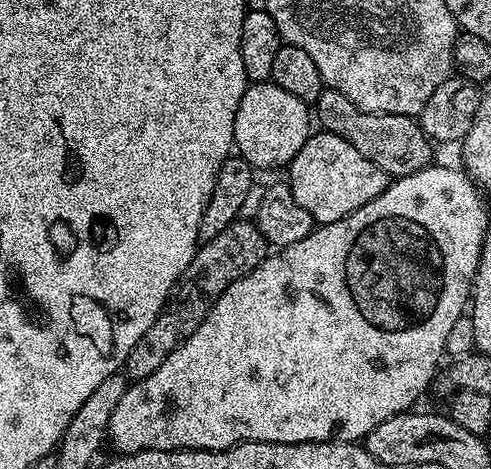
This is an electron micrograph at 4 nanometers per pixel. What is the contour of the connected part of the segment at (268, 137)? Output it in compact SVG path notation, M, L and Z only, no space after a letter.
M271 81L253 83L244 91L235 113L233 144L239 156L254 169L283 168L302 149L312 133L310 125L311 110L300 98Z

